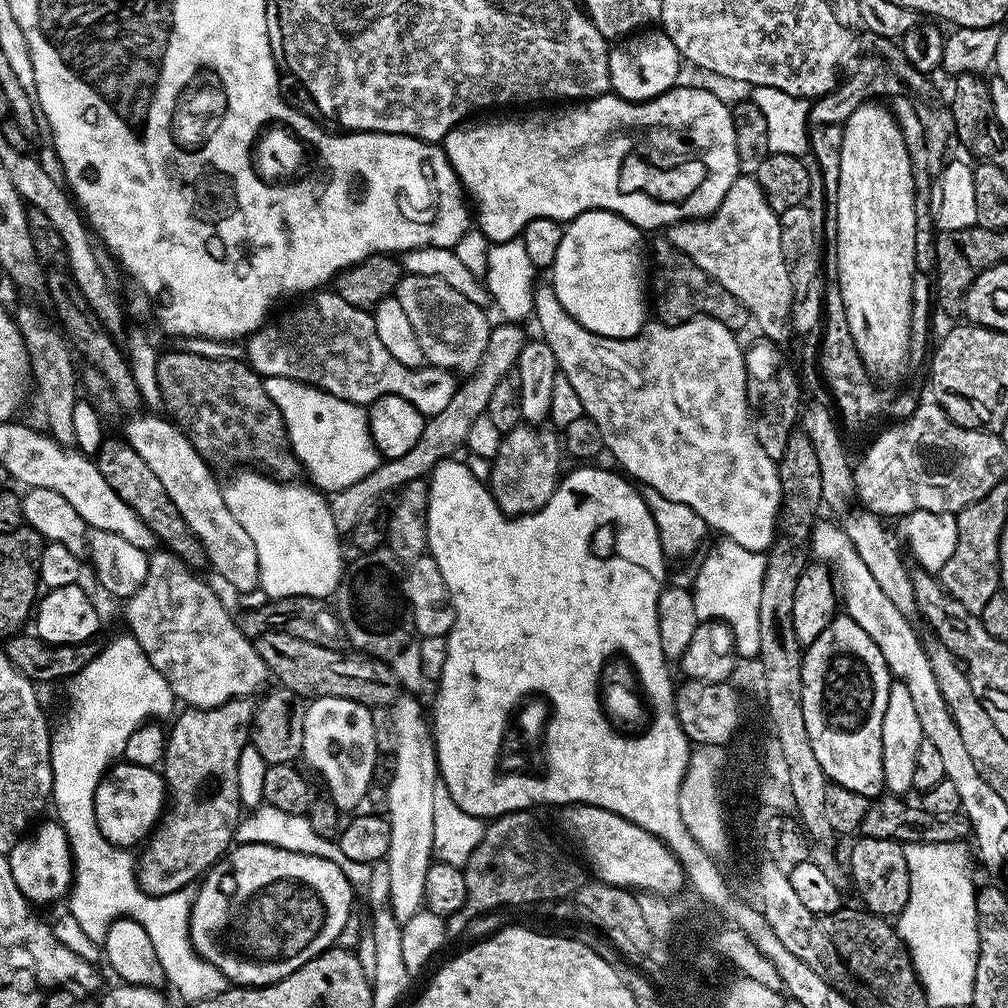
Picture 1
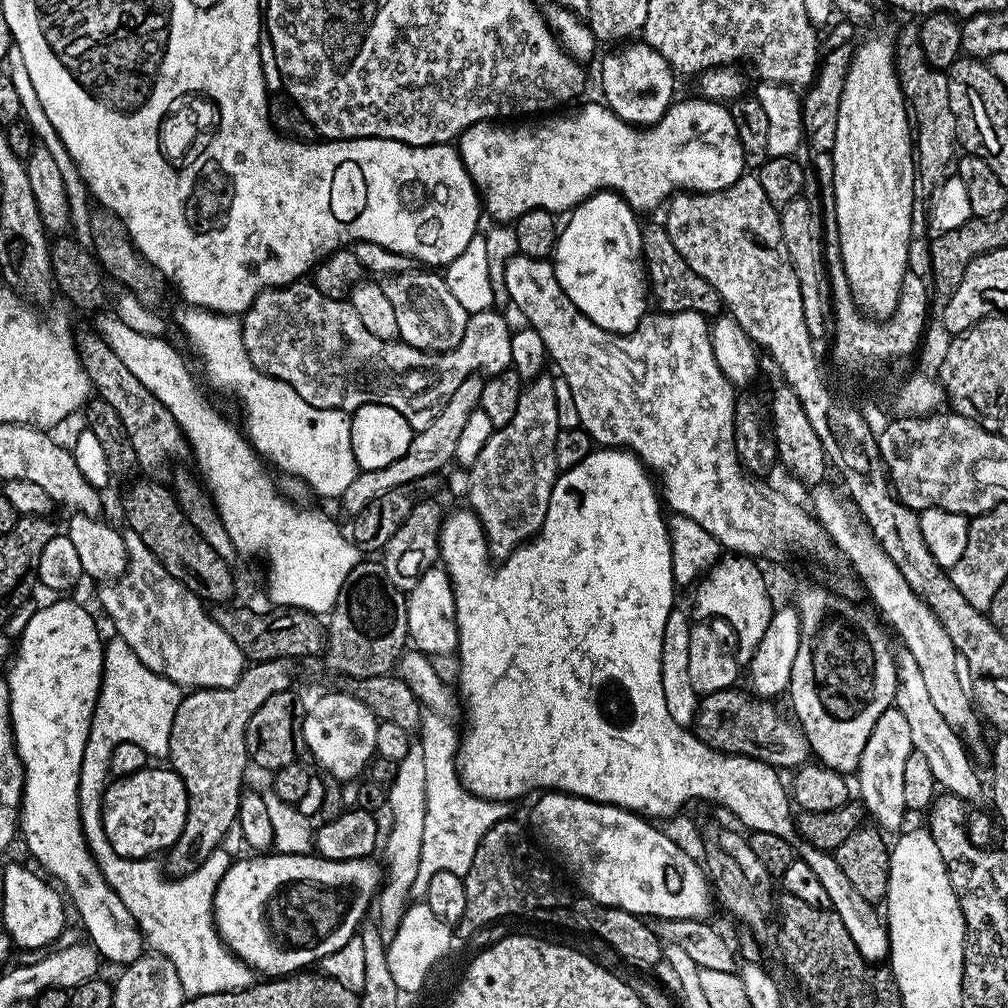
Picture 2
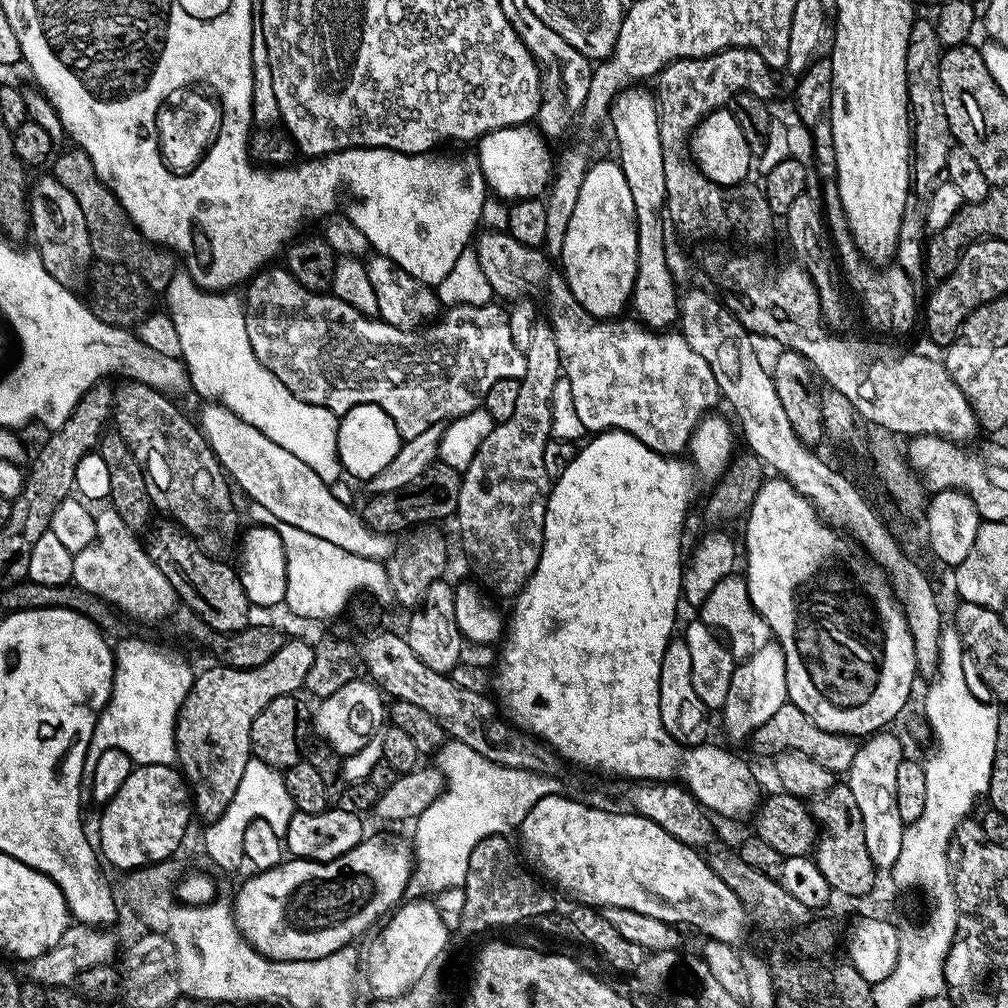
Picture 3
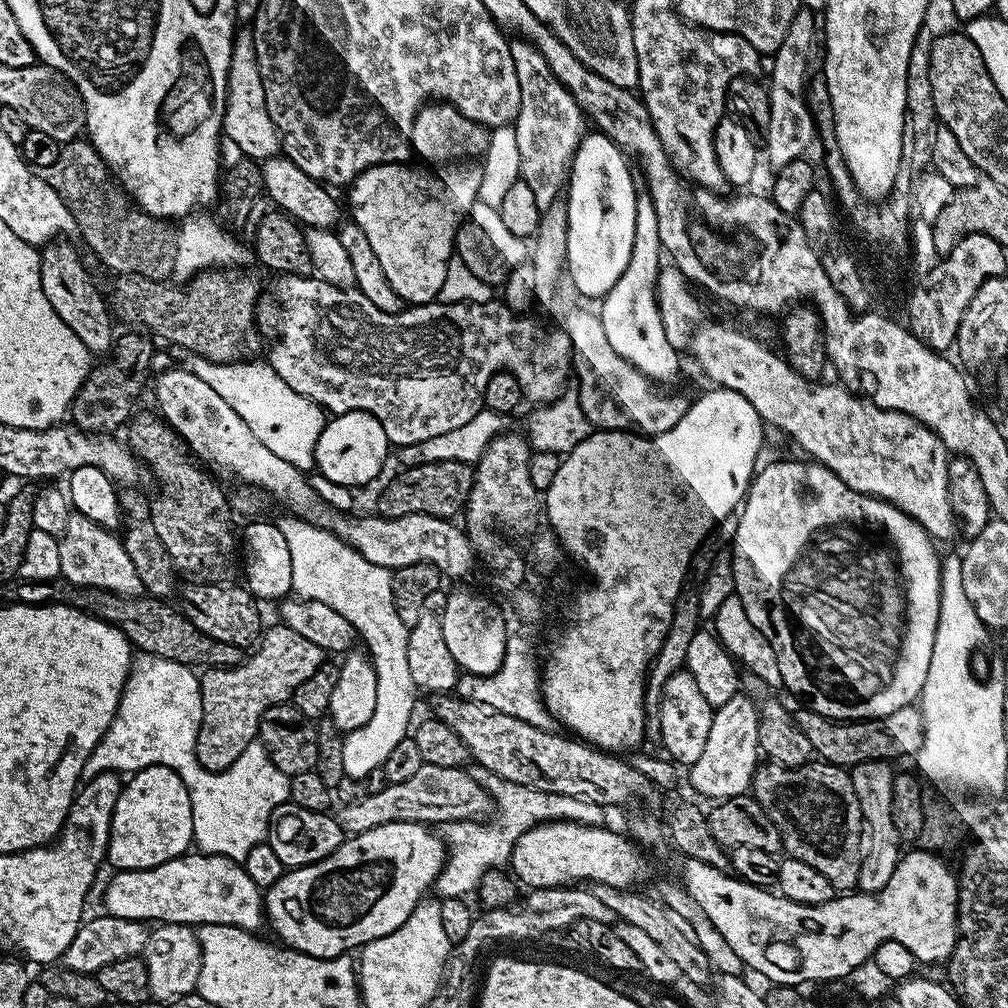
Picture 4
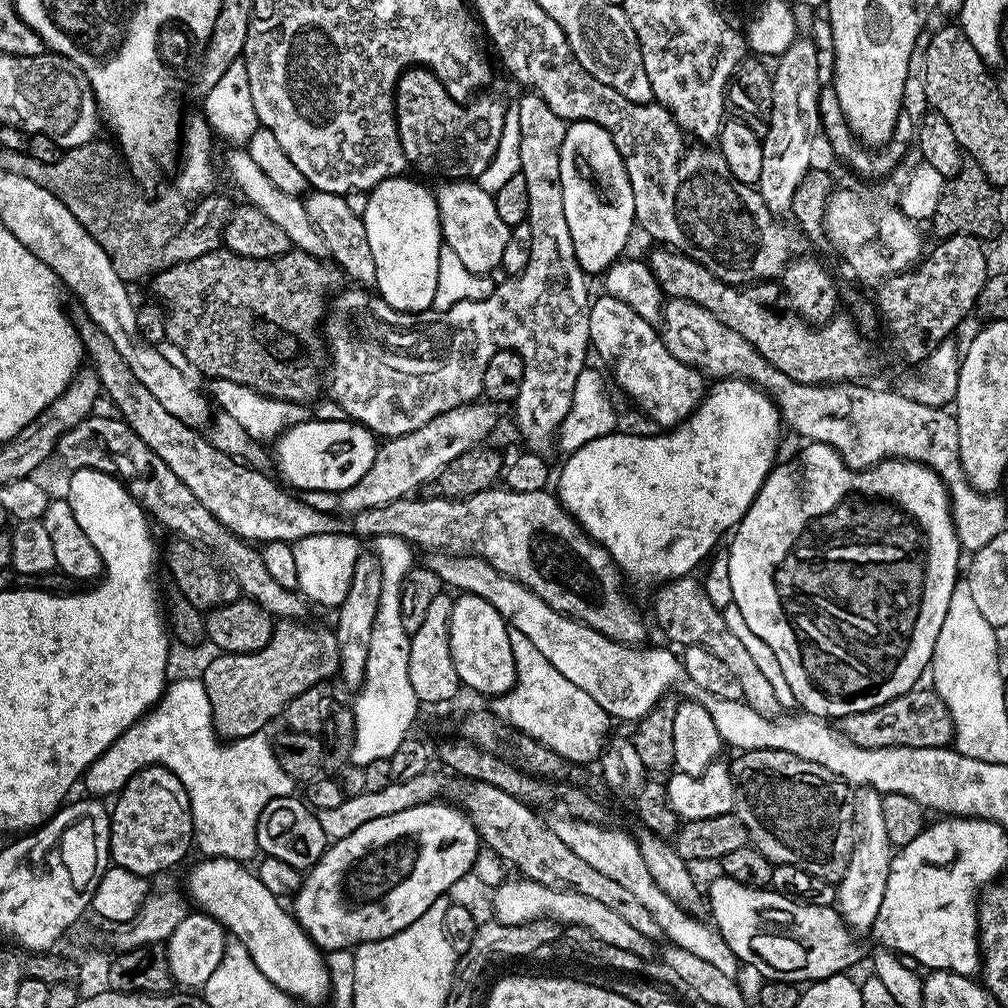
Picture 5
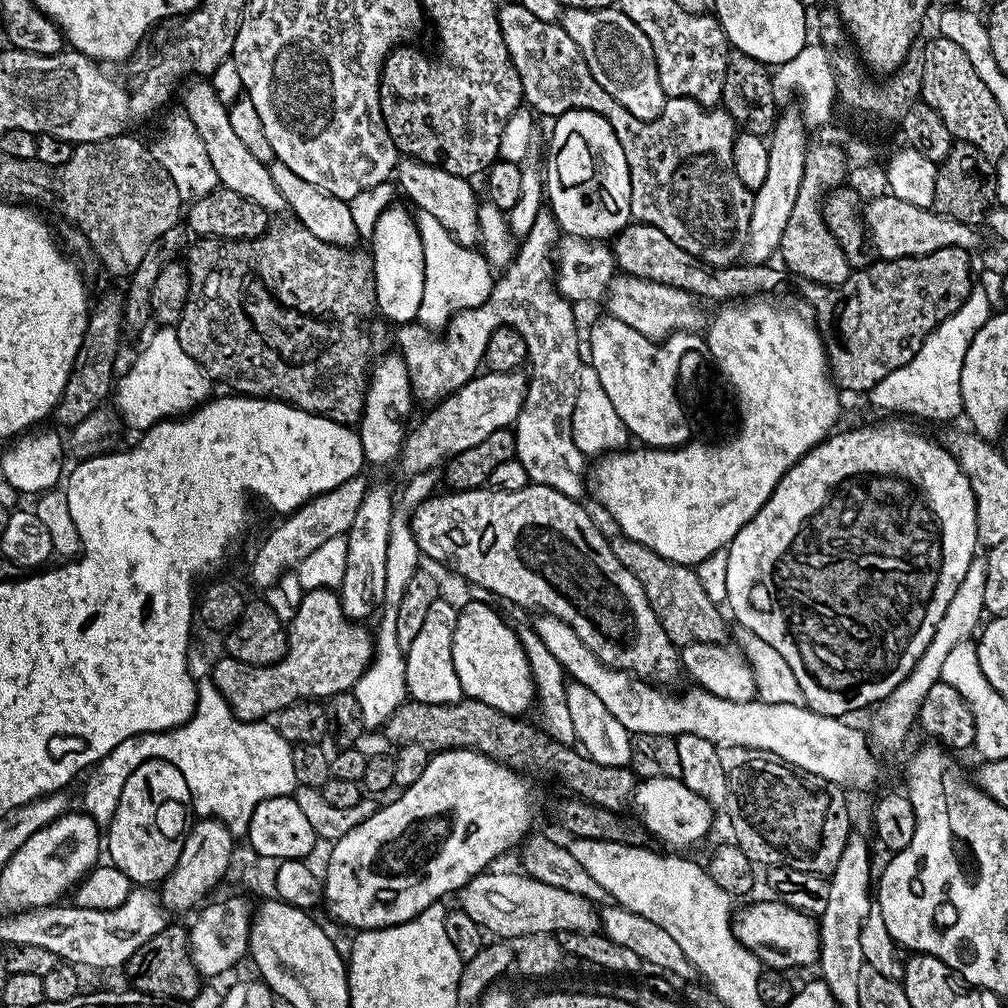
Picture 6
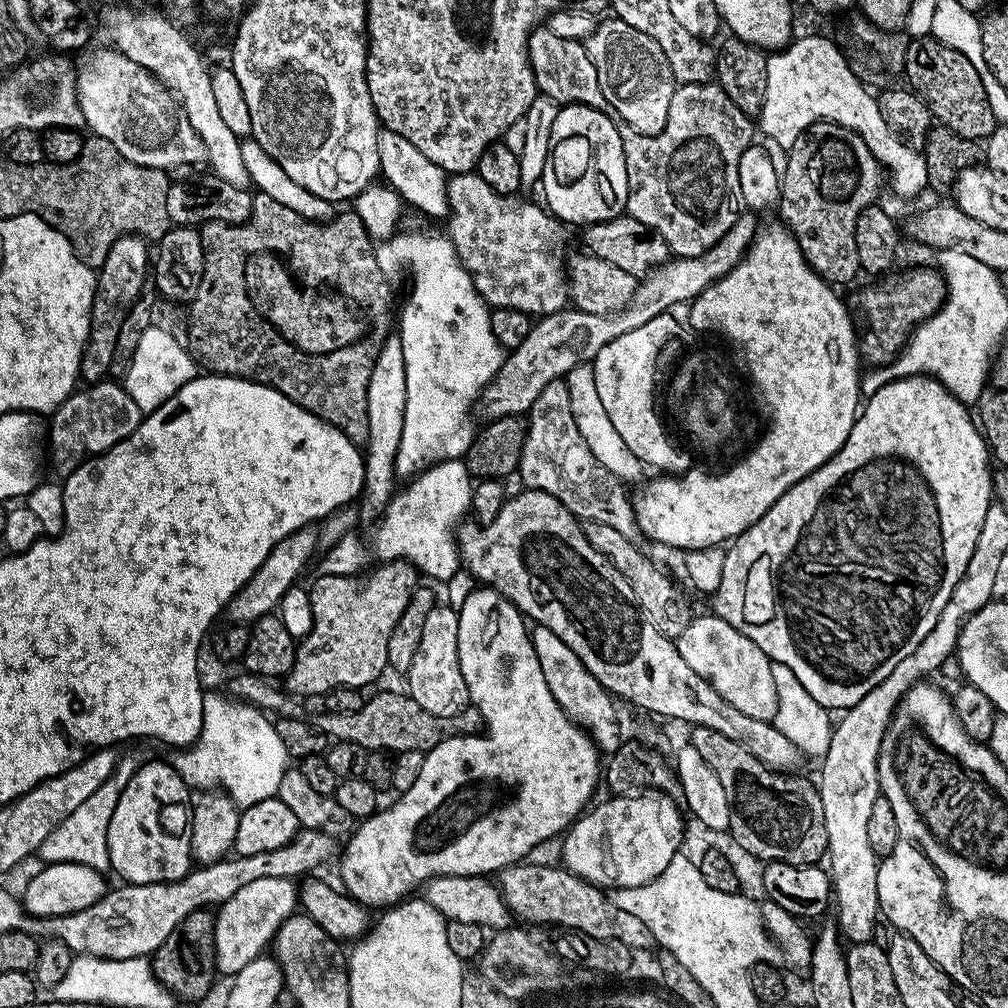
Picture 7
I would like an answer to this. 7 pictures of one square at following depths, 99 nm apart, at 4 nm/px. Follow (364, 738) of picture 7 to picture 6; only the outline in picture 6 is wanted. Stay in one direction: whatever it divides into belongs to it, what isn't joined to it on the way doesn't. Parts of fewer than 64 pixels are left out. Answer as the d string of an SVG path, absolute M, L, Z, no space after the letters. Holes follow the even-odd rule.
M461 698L457 704L427 704L409 699L401 704L398 710L394 710L394 714L388 719L387 724L383 725L382 733L384 732L385 738L392 743L392 746L413 744L422 746L429 754L448 752L452 748L469 748L484 756L489 756L491 760L497 760L499 764L504 764L507 768L512 768L521 774L545 772L548 776L557 776L569 788L569 793L598 807L608 808L612 812L619 813L627 804L629 807L633 803L638 777L631 767L619 768L618 766L599 765L598 762L592 761L588 755L577 750L573 745L556 741L546 731L537 728L532 724L527 724L524 718L508 716L494 706L486 706L486 702L481 700Z

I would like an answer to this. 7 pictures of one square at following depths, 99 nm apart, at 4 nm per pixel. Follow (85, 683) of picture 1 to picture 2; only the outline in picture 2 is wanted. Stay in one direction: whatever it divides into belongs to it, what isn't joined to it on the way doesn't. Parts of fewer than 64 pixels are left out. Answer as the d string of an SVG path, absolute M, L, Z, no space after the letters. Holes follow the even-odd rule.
M112 638L112 641L107 641L104 649L104 676L100 679L100 697L96 700L96 712L92 715L84 761L80 767L82 830L106 882L118 894L118 898L126 902L130 914L134 914L147 947L153 953L166 957L174 970L178 970L178 982L182 982L182 990L189 997L215 992L237 992L252 987L254 972L224 945L216 933L211 895L205 894L193 908L184 908L184 888L180 885L183 883L169 878L161 861L159 864L159 859L131 860L114 854L114 846L110 846L106 838L106 830L100 817L104 789L110 776L108 767L112 752L120 744L133 744L142 746L142 750L150 758L167 757L170 726L174 722L174 714L181 699L181 685L150 670L140 661L138 654L134 654L134 650L126 646L124 640Z

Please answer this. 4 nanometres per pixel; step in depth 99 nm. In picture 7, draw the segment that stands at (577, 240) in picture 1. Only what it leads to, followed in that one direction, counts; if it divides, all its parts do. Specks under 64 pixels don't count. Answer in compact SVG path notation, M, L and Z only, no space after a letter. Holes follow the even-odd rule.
M584 104L561 107L550 134L543 188L543 203L547 211L565 225L587 226L625 215L628 207L628 179L616 120Z

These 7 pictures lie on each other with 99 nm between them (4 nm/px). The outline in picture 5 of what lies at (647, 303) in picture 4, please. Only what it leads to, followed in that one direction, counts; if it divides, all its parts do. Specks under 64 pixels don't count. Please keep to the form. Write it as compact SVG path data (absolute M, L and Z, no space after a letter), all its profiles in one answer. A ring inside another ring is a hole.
M600 294L591 301L590 344L604 360L612 360L612 372L620 388L664 430L687 420L706 395L706 377L697 368L689 368L664 345L661 333L652 329L652 320L638 315L624 300Z

